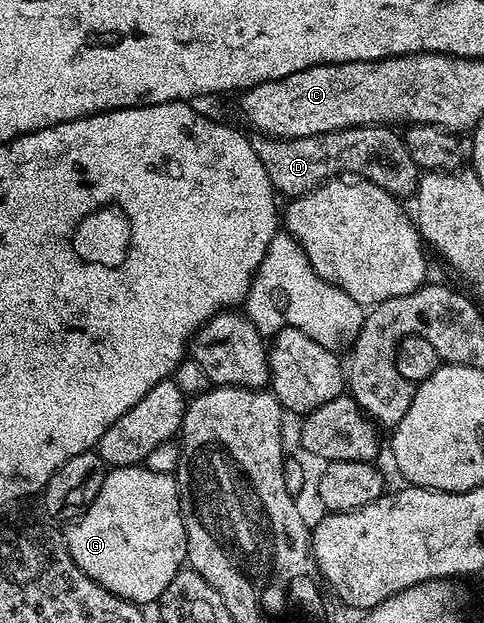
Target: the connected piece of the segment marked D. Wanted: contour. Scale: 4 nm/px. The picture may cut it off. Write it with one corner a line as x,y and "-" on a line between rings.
358,125
352,129
338,129
332,133
322,133
312,137
273,137
270,135
255,135
251,137
253,151
257,151
257,159
261,159
261,167
265,167
265,175
269,175
271,187
276,194
284,198
294,199
312,193
317,186
344,175
358,175
362,180
372,181
386,193
392,193
400,199
407,199
414,194
419,185
421,170
407,150
406,140
399,137
394,128
385,125

